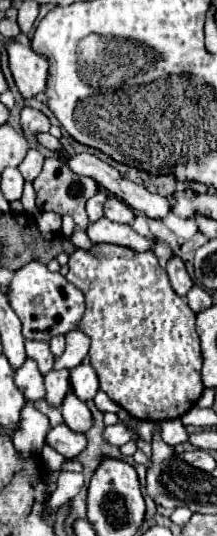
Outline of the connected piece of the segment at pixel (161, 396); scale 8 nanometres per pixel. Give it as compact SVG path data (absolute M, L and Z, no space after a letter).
M95 243L89 251L75 249L69 255L69 273L67 281L83 291L87 301L87 311L79 323L91 339L89 359L99 375L101 391L105 391L113 401L117 401L129 415L143 421L167 421L183 417L201 397L201 343L195 331L195 315L189 311L189 305L179 297L171 285L165 269L159 265L159 259L153 251L137 253L123 245L113 243Z

